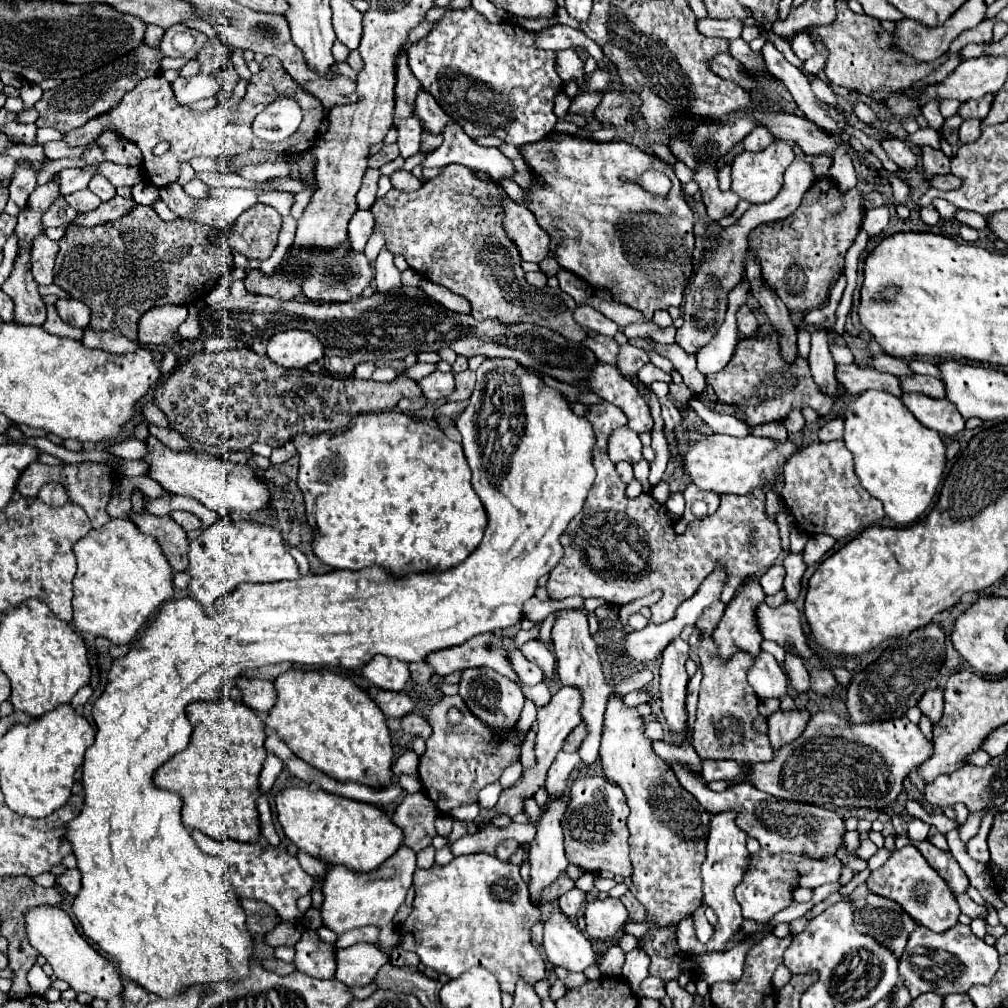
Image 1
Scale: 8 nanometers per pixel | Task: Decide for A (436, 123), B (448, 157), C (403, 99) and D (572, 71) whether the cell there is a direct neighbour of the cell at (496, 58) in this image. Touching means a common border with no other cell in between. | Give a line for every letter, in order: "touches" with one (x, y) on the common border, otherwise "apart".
A: touches (438, 103)
B: touches (463, 130)
C: touches (411, 70)
D: touches (556, 70)

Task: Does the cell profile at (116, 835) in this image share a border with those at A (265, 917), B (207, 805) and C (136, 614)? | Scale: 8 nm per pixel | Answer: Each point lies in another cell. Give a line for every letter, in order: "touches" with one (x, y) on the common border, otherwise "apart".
A: touches (245, 918)
B: touches (175, 754)
C: touches (150, 618)

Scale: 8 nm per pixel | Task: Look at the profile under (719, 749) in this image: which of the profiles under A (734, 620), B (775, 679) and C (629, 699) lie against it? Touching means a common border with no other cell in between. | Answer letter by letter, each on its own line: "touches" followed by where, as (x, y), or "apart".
A: touches (716, 643)
B: touches (749, 682)
C: apart

